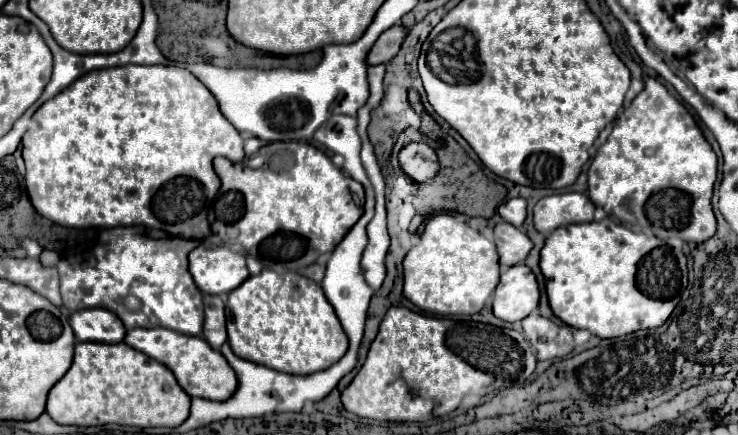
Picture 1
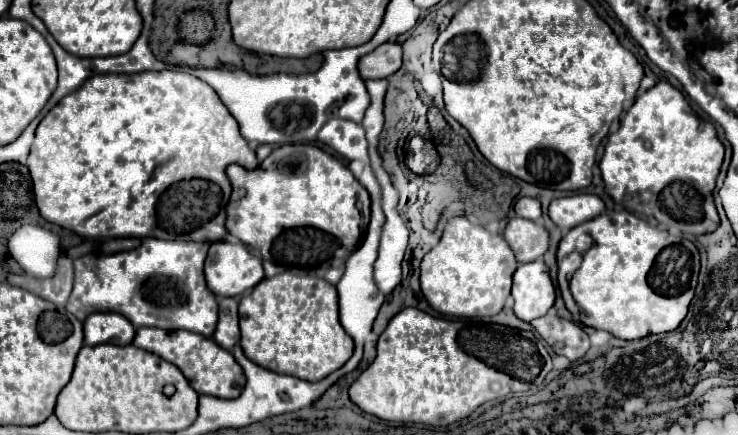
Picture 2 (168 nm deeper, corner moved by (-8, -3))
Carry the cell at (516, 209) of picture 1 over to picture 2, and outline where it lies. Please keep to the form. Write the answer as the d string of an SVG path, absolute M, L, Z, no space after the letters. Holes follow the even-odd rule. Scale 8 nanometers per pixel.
M520 198L516 204L514 204L514 212L522 218L528 218L528 220L534 220L538 222L542 212L540 212L540 202L536 198Z

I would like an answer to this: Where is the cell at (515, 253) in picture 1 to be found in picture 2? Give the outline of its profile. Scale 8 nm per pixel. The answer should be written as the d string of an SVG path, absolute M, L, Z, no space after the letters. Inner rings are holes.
M512 218L504 230L504 238L514 250L518 264L534 262L548 250L548 232L542 224L524 218Z

